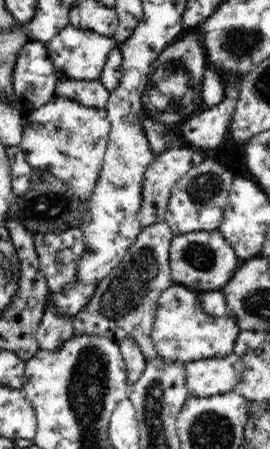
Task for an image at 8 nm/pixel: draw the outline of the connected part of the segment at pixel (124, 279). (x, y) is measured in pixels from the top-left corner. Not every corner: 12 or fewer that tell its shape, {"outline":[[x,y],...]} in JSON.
{"outline":[[164,221],[143,228],[97,283],[73,336],[131,338],[145,360],[174,284]]}

